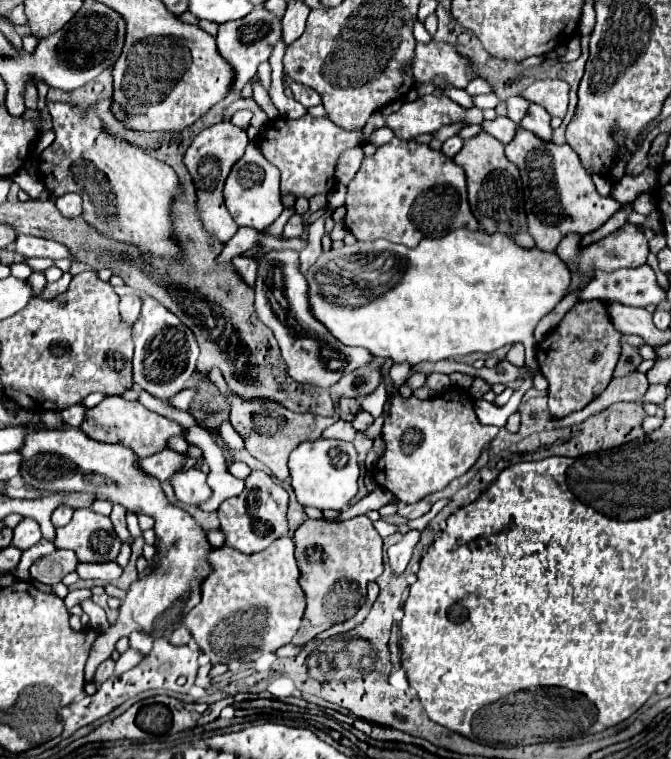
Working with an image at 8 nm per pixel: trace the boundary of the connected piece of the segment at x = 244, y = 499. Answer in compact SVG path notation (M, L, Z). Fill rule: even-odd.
M254 470L246 478L244 492L236 498L224 500L218 508L220 528L226 534L226 544L240 550L242 554L262 552L276 538L282 538L288 534L286 508L288 508L288 492L272 476Z

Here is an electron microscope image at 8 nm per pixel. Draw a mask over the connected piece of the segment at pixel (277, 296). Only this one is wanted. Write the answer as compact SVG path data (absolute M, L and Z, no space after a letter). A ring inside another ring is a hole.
M270 252L258 262L256 278L256 312L258 318L274 332L282 358L288 364L288 376L296 382L310 382L322 388L330 388L344 374L372 362L372 354L364 348L348 348L340 344L312 314L308 308L308 284L298 270L298 252Z

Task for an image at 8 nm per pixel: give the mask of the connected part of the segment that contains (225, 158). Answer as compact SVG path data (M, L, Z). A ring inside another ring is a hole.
M220 122L220 124L214 124L210 128L202 130L192 140L192 144L188 146L188 150L184 154L184 166L188 168L188 172L194 180L194 186L196 186L200 222L202 222L204 230L222 244L228 242L238 232L238 224L232 220L230 212L224 206L222 188L224 188L224 182L226 182L232 166L242 158L246 146L248 146L248 136L244 130L240 130L232 122Z

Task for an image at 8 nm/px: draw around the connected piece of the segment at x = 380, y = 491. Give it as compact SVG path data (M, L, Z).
M376 486L376 490L372 490L366 498L362 498L360 502L356 502L354 506L350 506L348 510L342 510L336 518L324 518L324 520L330 520L330 522L342 522L346 518L354 518L358 514L364 514L368 510L378 510L382 508L384 504L390 504L390 502L396 502L392 494L388 494L388 490Z

